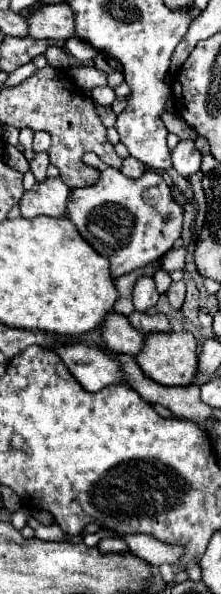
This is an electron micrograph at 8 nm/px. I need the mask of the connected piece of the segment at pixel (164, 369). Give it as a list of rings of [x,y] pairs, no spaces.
[[[149,333],[143,351],[135,357],[143,373],[163,385],[191,385],[197,375],[197,339],[193,333]]]

